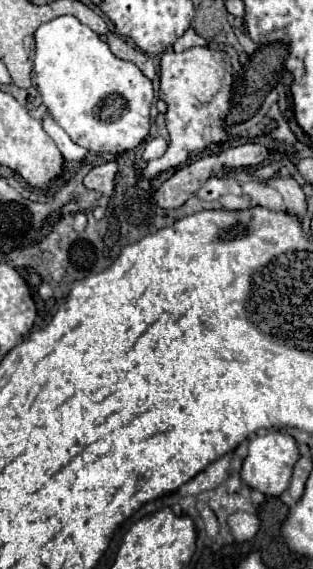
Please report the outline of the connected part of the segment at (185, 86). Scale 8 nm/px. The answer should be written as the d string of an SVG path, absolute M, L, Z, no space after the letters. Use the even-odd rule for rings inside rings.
M191 47L183 53L165 51L161 55L161 87L159 97L167 103L167 129L169 129L169 149L163 157L153 159L145 165L141 175L145 179L157 177L169 167L177 167L187 161L191 153L201 153L209 145L227 141L225 117L231 109L233 97L233 67L231 57L225 51L211 47Z

